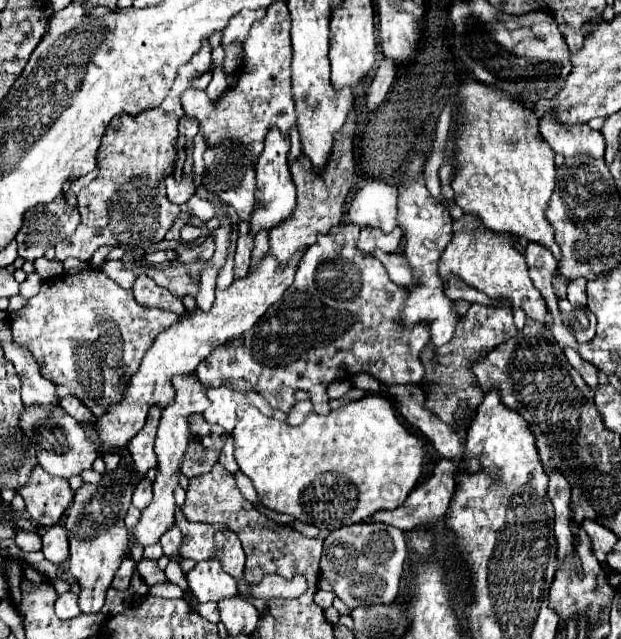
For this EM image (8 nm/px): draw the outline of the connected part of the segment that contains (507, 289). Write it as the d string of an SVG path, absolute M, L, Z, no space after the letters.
M465 215L461 221L453 223L453 241L445 247L443 257L439 259L439 275L443 283L449 283L451 275L459 277L465 285L495 297L495 299L507 299L511 307L519 307L525 311L527 319L533 319L541 325L545 325L547 317L547 305L541 297L541 293L531 283L527 263L523 255L513 247L511 237L495 235L489 229L485 229L475 217Z

